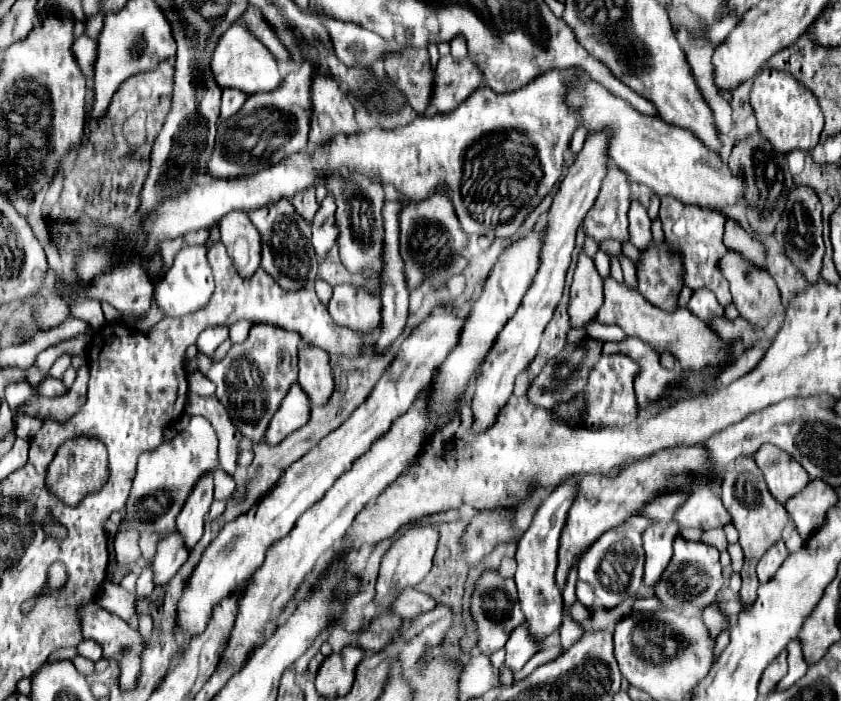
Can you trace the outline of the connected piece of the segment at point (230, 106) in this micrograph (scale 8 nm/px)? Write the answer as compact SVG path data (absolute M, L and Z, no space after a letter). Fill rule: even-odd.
M225 89L223 91L225 99L223 99L223 107L221 107L221 119L227 119L229 115L233 115L235 111L239 111L239 107L245 101L245 93L237 91L237 89Z

